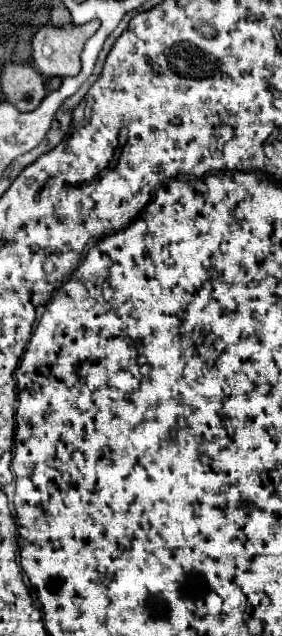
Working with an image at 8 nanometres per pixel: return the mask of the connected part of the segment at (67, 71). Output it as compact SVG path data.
M98 20L82 26L44 26L32 38L34 68L46 78L66 78L80 72L80 52L84 42L98 30Z

